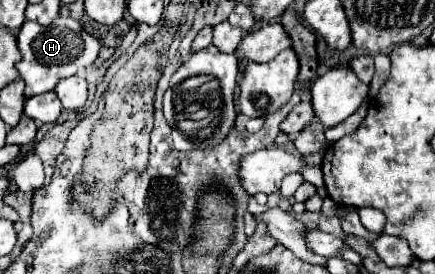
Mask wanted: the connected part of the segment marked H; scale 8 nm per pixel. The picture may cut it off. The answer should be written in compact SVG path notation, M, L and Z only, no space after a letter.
M56 17L48 27L42 27L34 21L26 21L16 35L16 43L22 53L22 61L16 65L16 69L26 83L26 97L52 91L58 79L76 75L80 67L90 67L100 51L100 41L86 33L82 25L72 17Z

